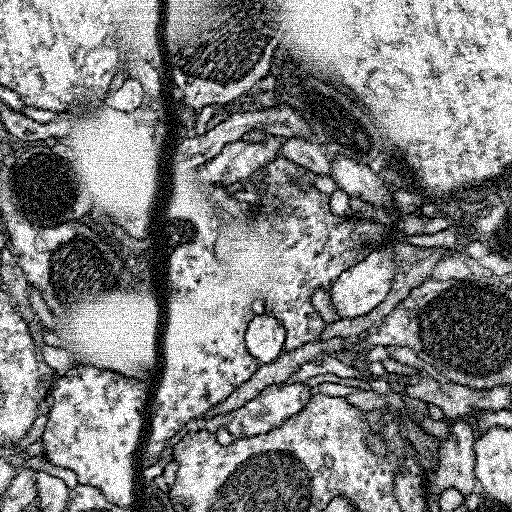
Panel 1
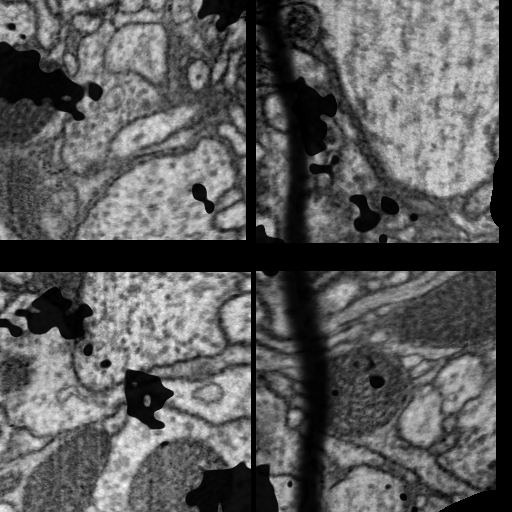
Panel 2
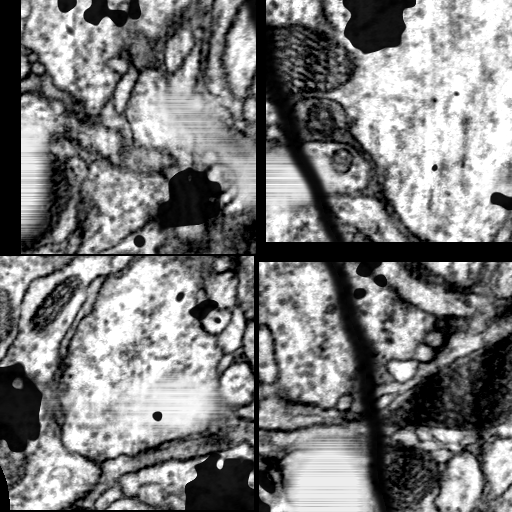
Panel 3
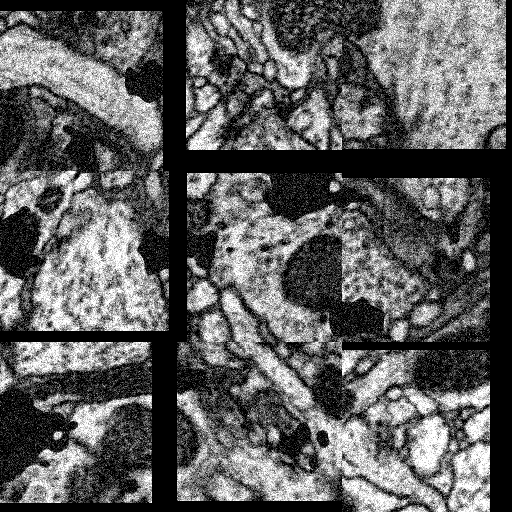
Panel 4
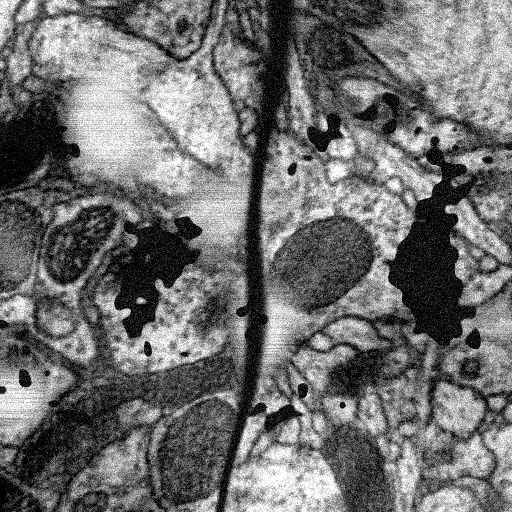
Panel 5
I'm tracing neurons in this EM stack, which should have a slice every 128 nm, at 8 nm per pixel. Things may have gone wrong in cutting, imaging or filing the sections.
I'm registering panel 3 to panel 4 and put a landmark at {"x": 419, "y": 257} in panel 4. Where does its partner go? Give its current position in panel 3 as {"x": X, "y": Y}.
{"x": 428, "y": 299}

